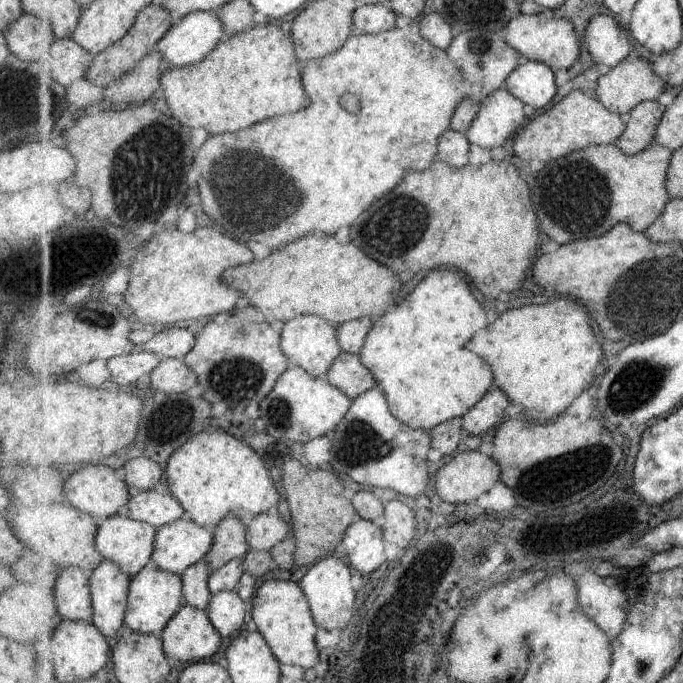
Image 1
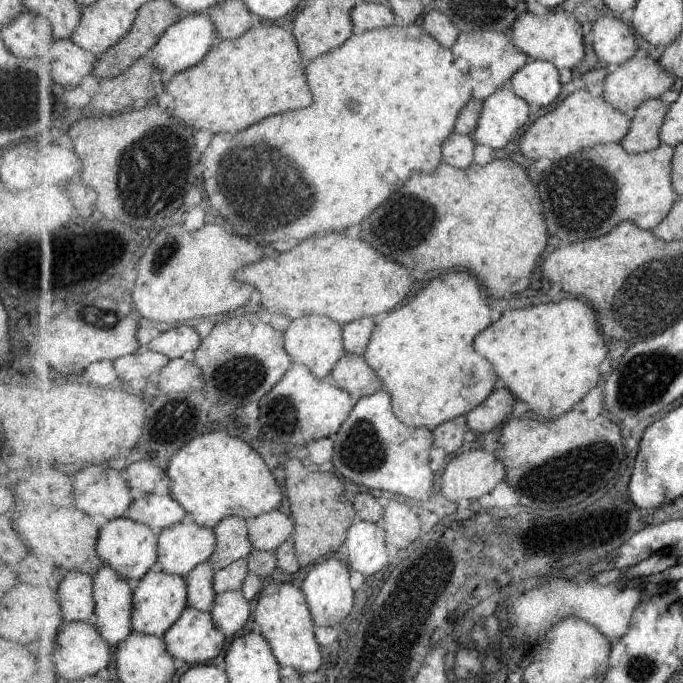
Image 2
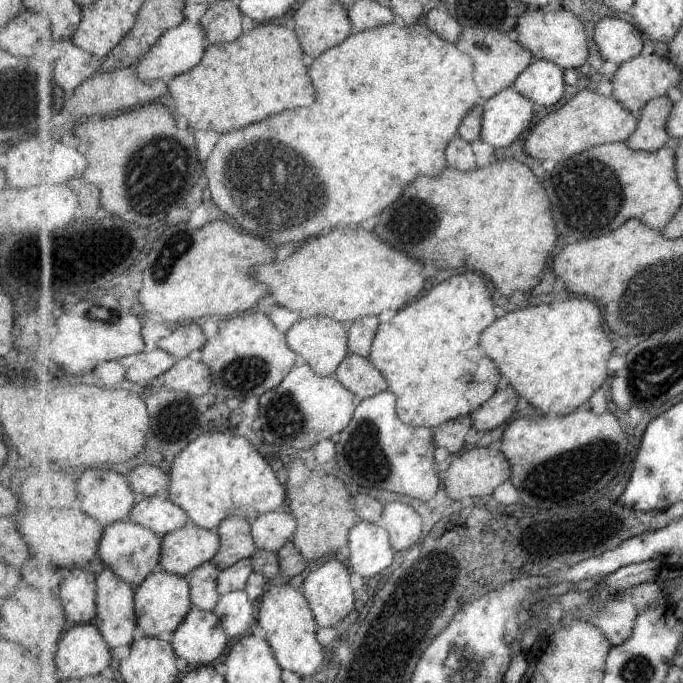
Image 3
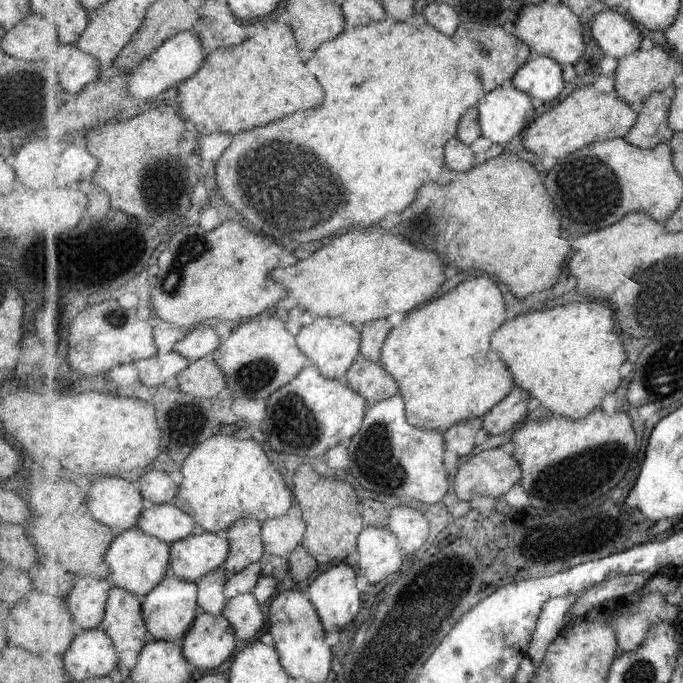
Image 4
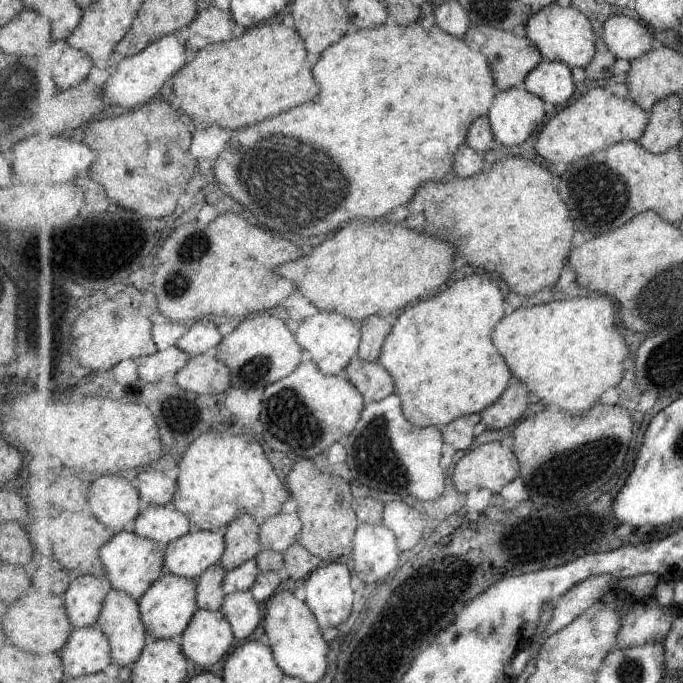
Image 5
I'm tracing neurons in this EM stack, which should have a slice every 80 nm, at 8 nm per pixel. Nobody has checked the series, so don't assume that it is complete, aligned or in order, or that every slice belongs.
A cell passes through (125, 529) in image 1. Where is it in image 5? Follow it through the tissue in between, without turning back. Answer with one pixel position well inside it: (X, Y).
(134, 565)

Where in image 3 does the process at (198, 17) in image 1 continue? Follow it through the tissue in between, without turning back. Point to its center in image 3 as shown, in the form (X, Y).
(181, 50)

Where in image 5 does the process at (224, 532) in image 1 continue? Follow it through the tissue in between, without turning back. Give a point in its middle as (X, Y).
(242, 539)

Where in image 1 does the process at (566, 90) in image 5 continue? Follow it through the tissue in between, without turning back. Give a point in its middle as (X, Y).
(535, 84)

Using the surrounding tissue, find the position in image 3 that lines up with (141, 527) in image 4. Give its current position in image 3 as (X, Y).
(135, 523)

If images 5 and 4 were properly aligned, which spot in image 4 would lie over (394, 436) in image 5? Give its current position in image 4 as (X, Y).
(400, 440)

